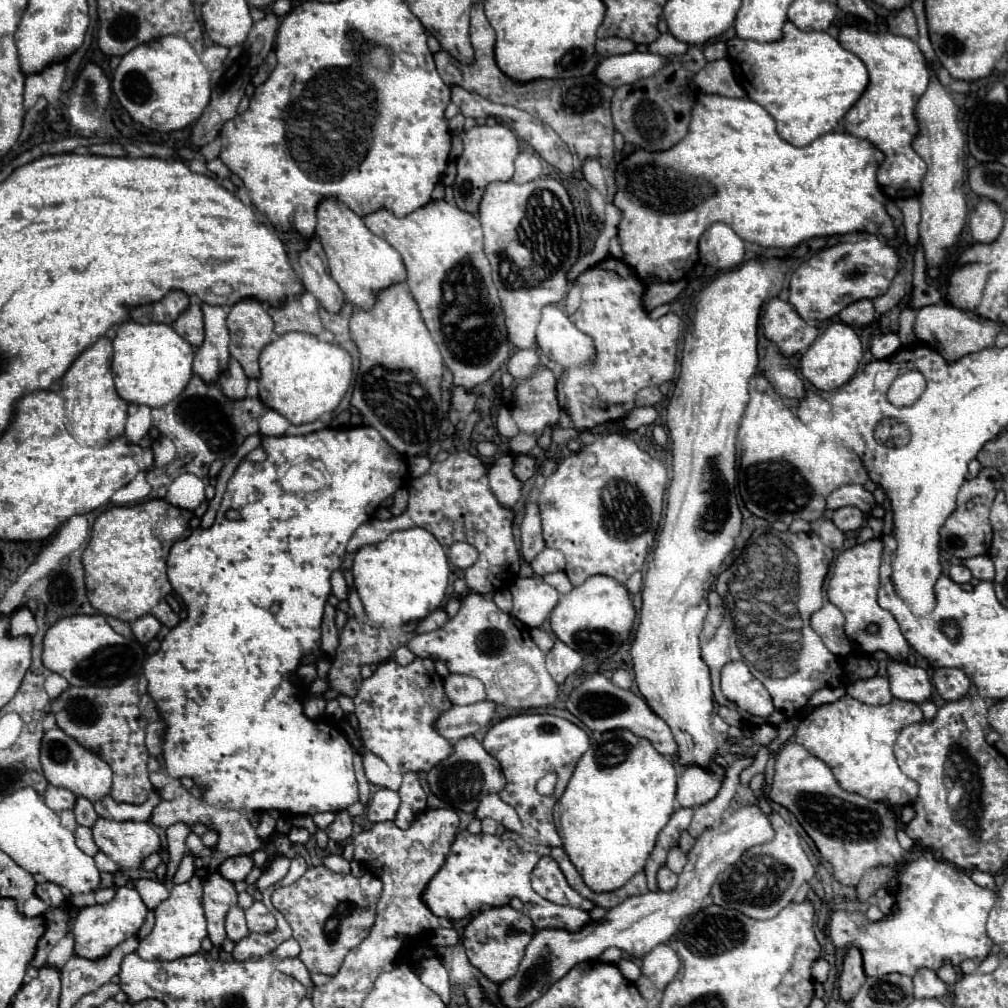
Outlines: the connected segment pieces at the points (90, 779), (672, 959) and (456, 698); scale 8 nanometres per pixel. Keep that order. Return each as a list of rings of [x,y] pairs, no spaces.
[[[59,727],[45,731],[41,741],[41,767],[47,781],[55,787],[63,787],[73,791],[75,795],[87,797],[89,801],[97,801],[105,797],[111,789],[111,769],[105,761],[101,761],[95,753],[83,749],[73,737],[63,733]]]
[[[667,943],[657,945],[641,961],[641,973],[645,977],[649,977],[659,991],[663,991],[667,987],[667,983],[673,981],[679,967],[681,967],[679,957]]]
[[[447,675],[443,687],[445,687],[445,695],[455,705],[471,705],[485,699],[483,683],[469,675]]]

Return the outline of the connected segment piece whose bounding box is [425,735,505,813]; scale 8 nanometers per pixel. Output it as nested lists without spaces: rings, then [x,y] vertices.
[[[471,735],[459,739],[453,743],[453,755],[435,765],[429,773],[425,773],[427,785],[435,797],[445,801],[447,807],[459,809],[465,813],[473,813],[479,805],[479,801],[489,793],[499,793],[505,787],[505,777],[501,773],[499,763],[489,757],[489,753],[483,749],[479,741],[475,741]]]

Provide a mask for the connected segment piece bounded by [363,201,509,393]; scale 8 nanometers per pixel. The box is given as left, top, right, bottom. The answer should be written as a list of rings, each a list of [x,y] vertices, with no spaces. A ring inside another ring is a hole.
[[[431,201],[405,217],[395,217],[393,211],[383,207],[365,215],[363,221],[375,235],[383,237],[395,251],[399,251],[407,269],[405,283],[419,303],[419,311],[443,355],[447,369],[453,373],[453,385],[471,393],[477,385],[491,379],[491,375],[509,359],[509,341],[497,289],[491,281],[491,267],[483,253],[483,231],[477,215],[467,213],[447,201]]]

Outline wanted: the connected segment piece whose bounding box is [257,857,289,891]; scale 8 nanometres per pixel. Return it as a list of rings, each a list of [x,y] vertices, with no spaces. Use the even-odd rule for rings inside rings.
[[[277,857],[277,859],[273,859],[273,863],[263,869],[263,873],[261,873],[259,881],[257,881],[259,891],[265,891],[269,885],[279,883],[279,881],[287,875],[287,871],[289,871],[289,859],[287,859],[287,857]]]

